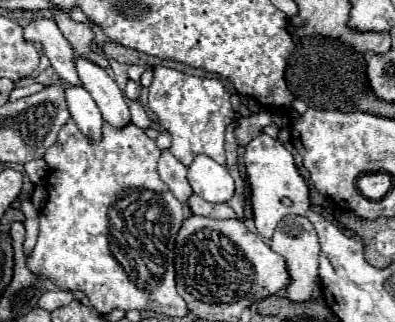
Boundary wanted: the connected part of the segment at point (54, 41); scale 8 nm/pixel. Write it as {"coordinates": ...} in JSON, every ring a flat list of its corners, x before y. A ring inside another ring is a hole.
{"coordinates":[[34,20,30,26,24,28,24,38,36,44,42,44,46,56,50,58,54,70,58,76,70,84,70,86,82,86,80,76,76,72,74,60,76,52,72,50,70,42,64,38,64,34,58,30,54,20]]}

